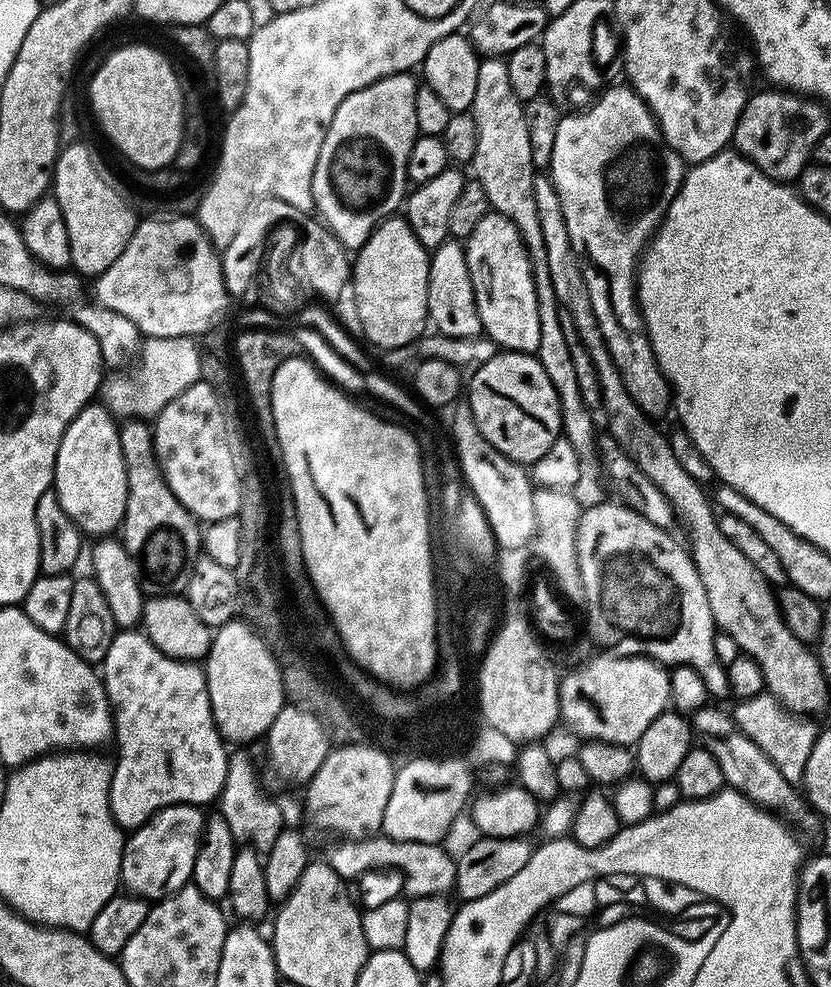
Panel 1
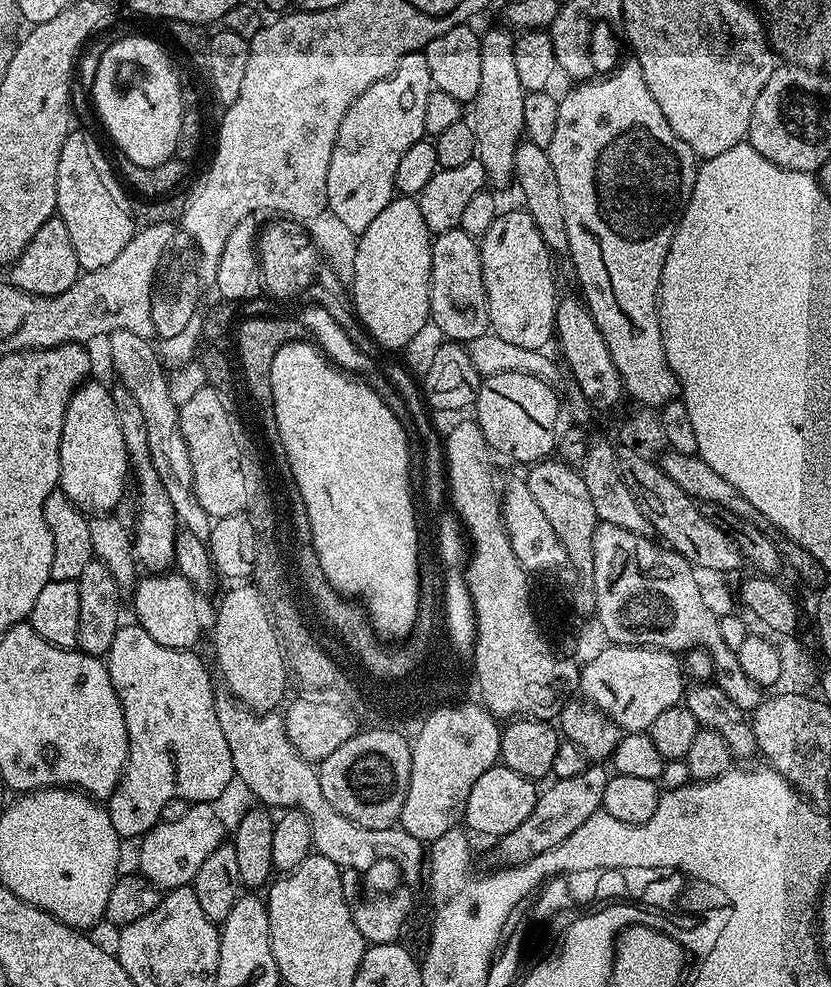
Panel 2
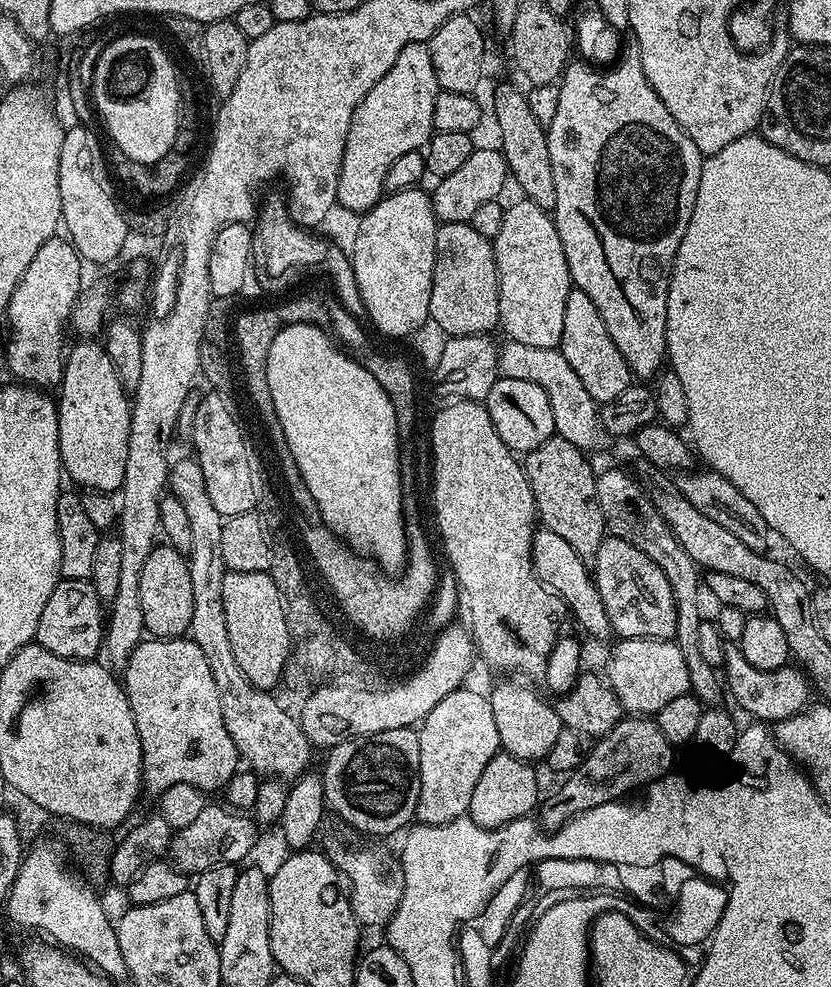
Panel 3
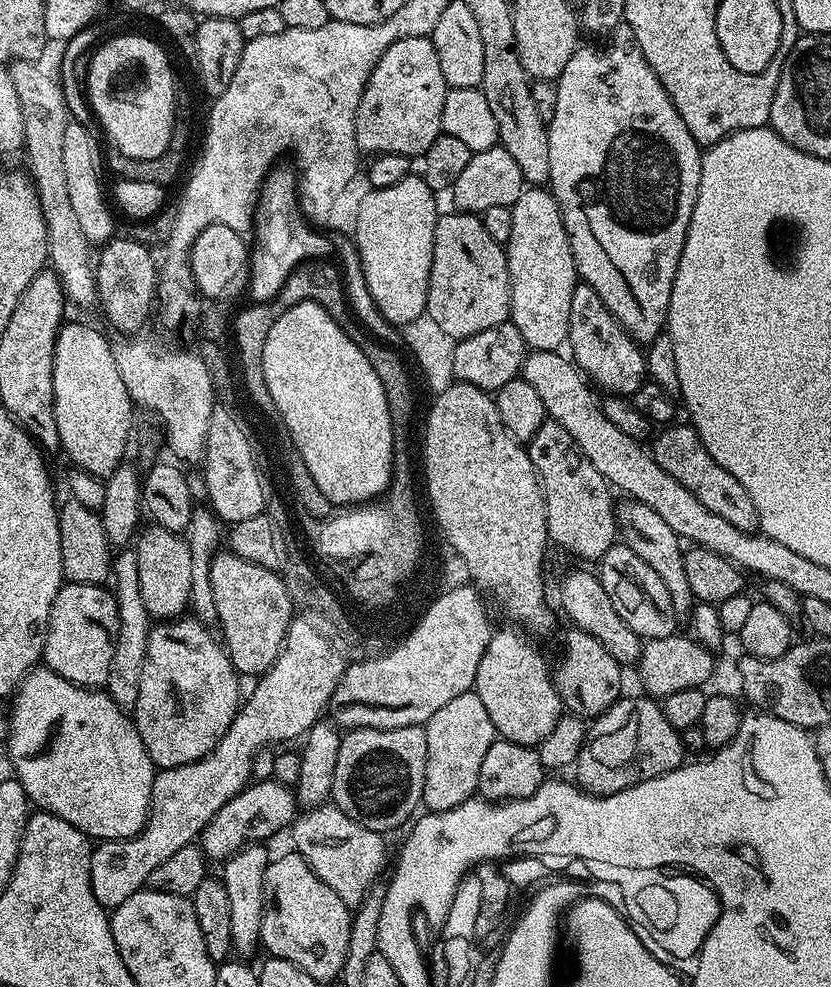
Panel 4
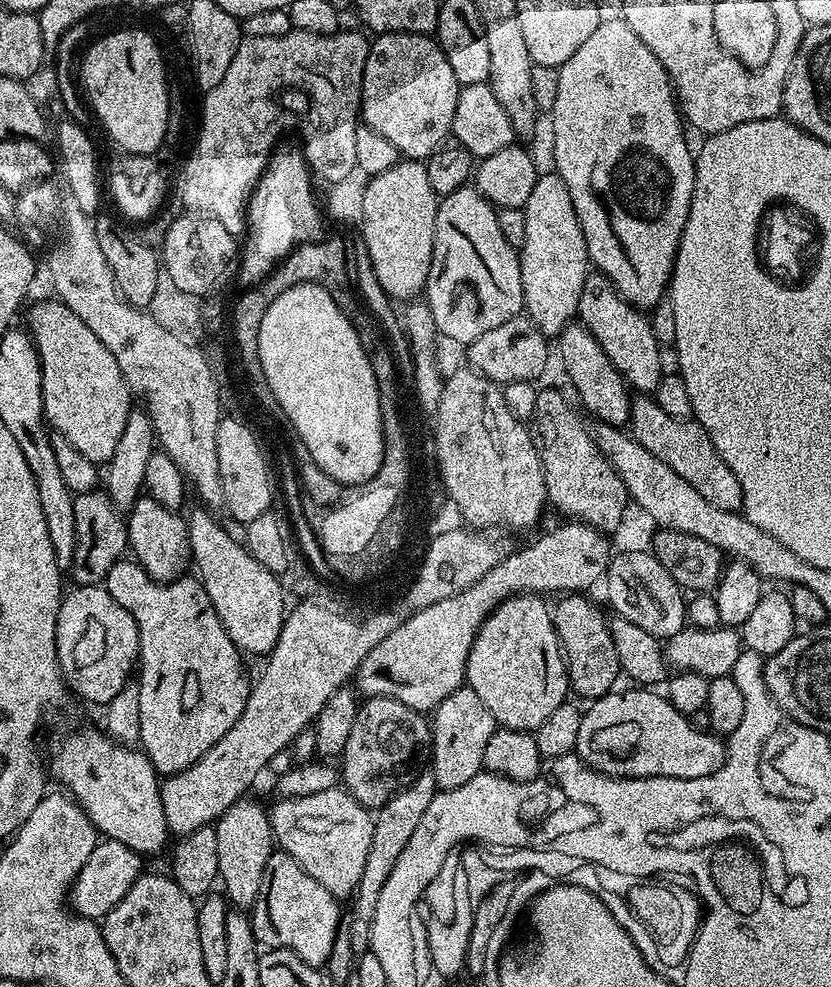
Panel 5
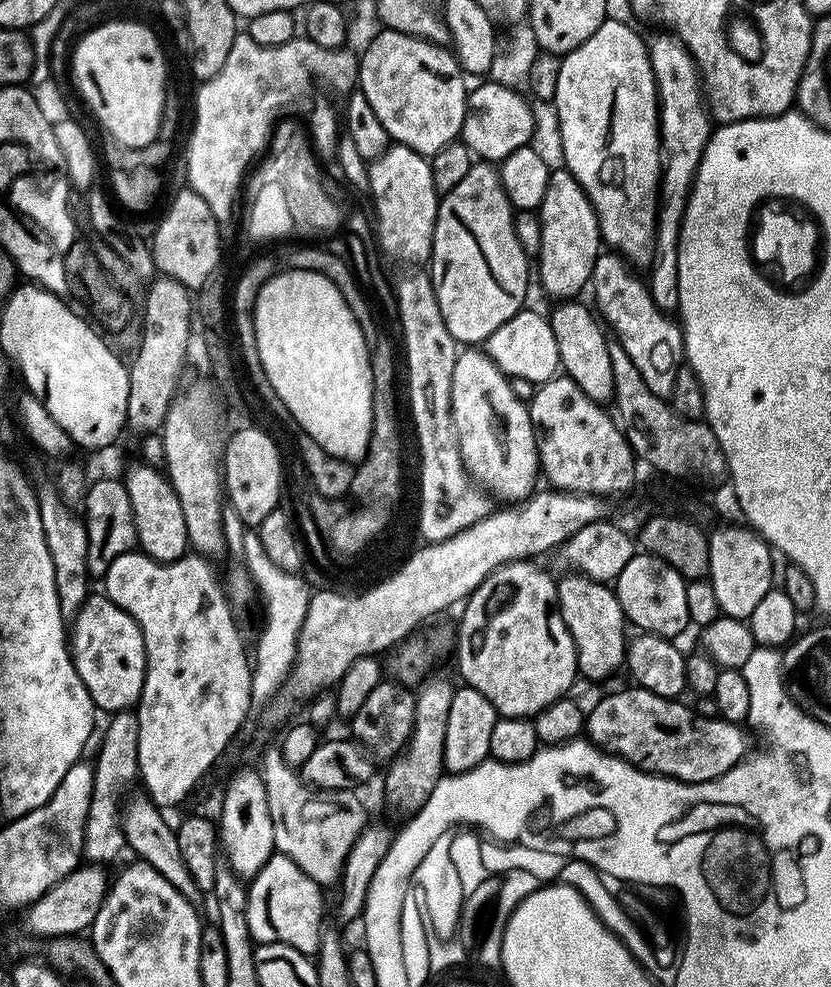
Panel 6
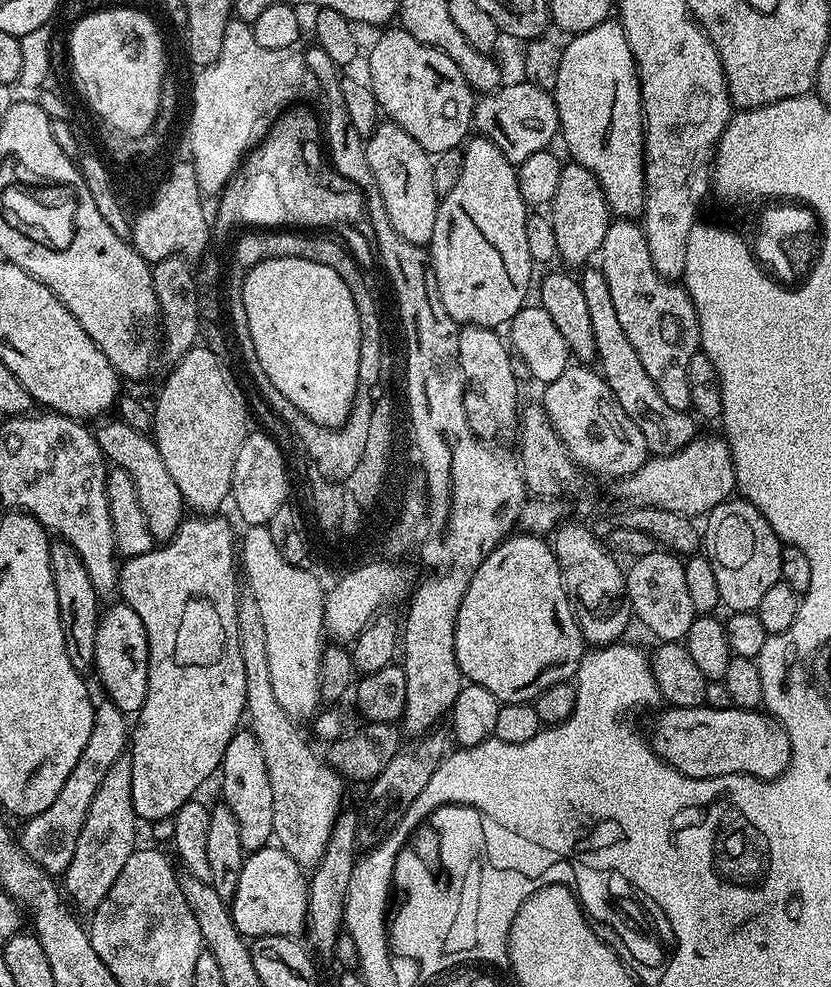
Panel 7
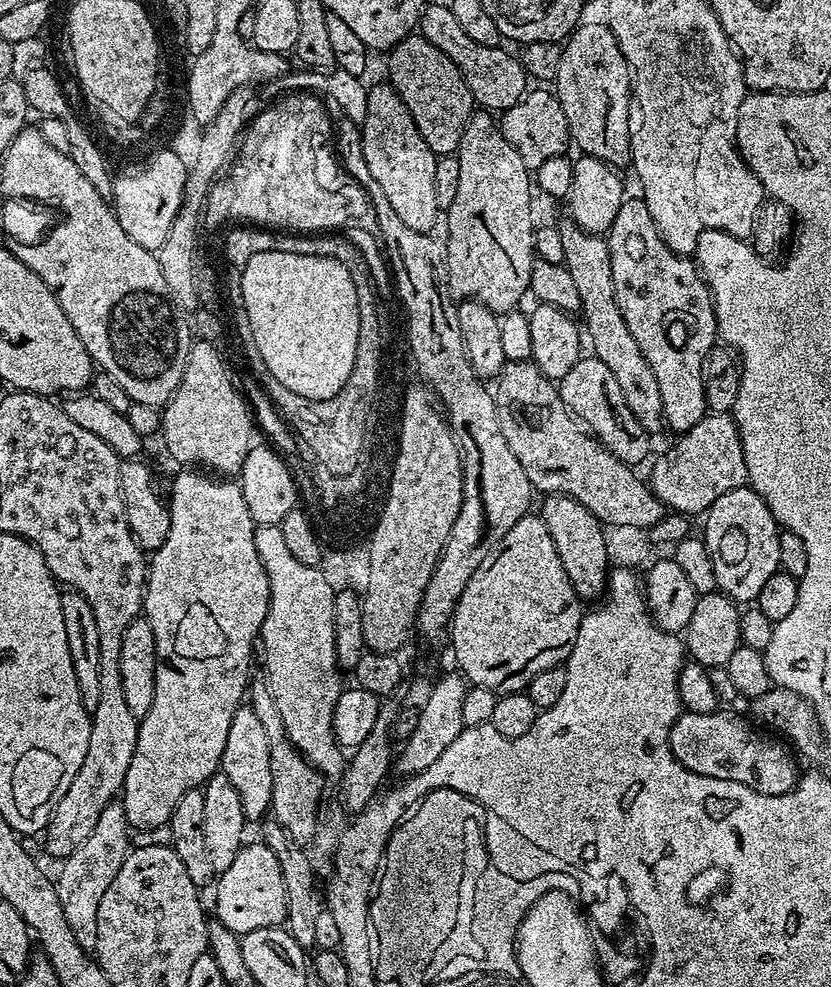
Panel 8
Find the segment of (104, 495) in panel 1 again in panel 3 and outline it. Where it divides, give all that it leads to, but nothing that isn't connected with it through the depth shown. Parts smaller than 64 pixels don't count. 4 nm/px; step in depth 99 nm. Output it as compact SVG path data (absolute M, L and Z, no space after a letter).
M76 342L76 344L67 349L66 359L64 362L64 376L58 385L60 391L60 412L58 411L58 460L68 471L68 476L76 484L81 484L81 489L91 490L94 492L106 492L109 494L119 493L122 486L122 478L126 478L126 450L130 446L130 422L132 421L132 410L130 407L129 393L124 391L124 387L118 382L118 374L106 354L106 350L96 342Z

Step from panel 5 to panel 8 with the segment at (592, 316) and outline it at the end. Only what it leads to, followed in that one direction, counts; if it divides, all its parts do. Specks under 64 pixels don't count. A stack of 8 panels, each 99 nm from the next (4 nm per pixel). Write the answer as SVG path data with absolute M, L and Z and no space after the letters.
M626 198L622 206L618 206L618 215L614 217L614 222L610 230L606 233L608 249L610 250L610 270L614 273L614 298L618 302L618 310L622 310L622 318L626 318L626 326L630 326L630 334L634 334L634 342L638 342L638 350L642 350L642 355L646 362L650 362L650 370L654 370L654 378L658 378L658 390L662 390L662 420L676 431L676 434L683 434L690 430L708 412L708 403L704 393L704 379L702 378L702 368L706 354L710 354L712 345L717 343L716 335L716 315L712 305L712 292L708 289L708 284L696 267L695 259L680 256L658 234L658 226L654 226L654 218L650 218L650 210L646 210L646 202L642 198Z

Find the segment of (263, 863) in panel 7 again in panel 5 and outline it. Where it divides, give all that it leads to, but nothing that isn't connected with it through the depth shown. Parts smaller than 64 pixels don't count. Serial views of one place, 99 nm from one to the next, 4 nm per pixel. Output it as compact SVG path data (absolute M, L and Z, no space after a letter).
M276 850L266 862L260 893L250 909L252 929L265 949L285 948L298 954L311 968L320 970L327 965L330 950L334 950L334 938L342 923L340 904L322 882L314 882L298 866L293 856Z

